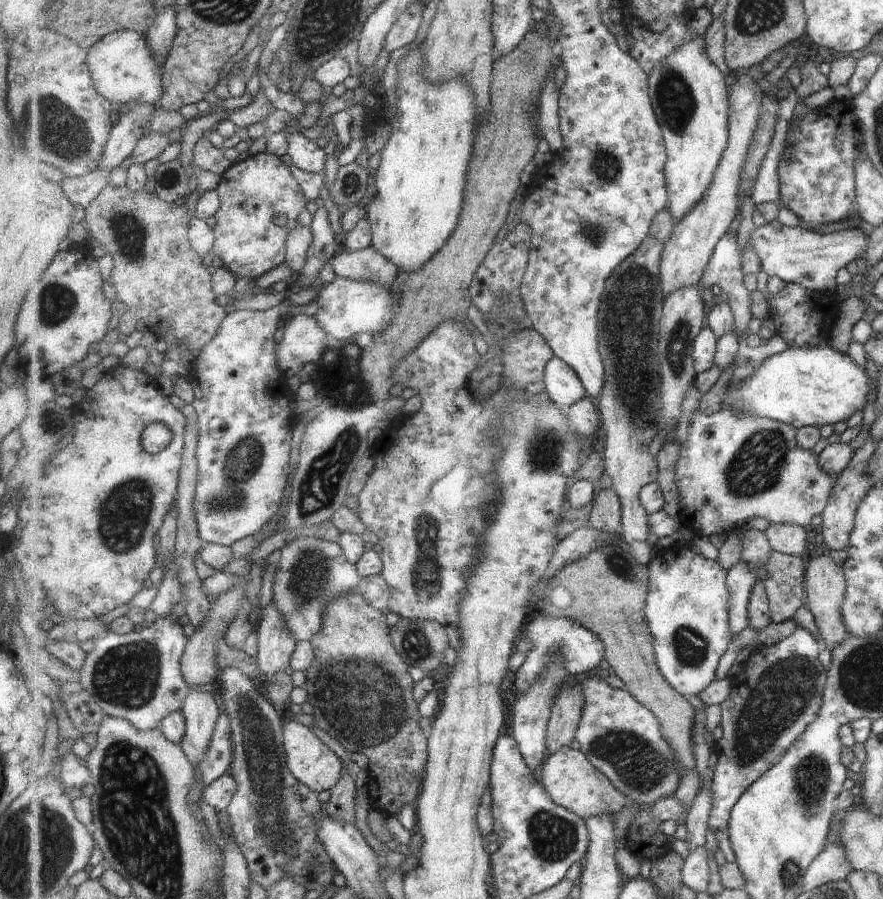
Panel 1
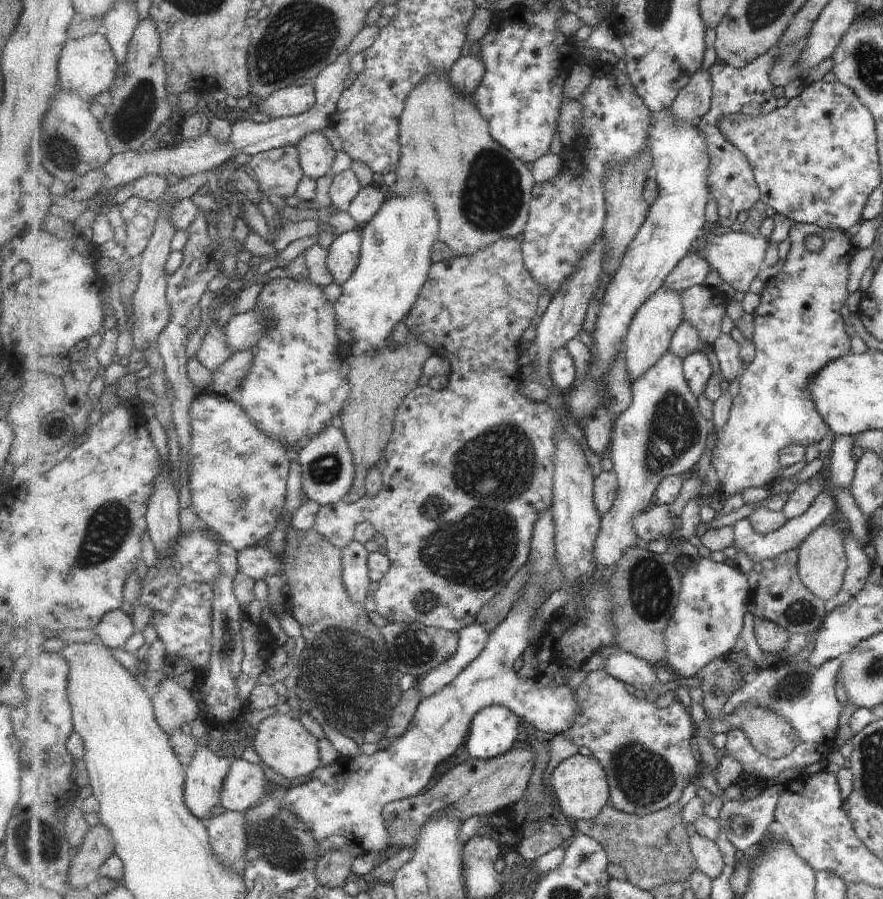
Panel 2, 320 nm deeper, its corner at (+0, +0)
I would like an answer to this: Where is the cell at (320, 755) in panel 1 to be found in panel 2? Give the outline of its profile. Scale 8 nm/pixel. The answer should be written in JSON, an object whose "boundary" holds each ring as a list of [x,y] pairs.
{"boundary":[[[280,709],[274,716],[260,722],[251,745],[267,767],[286,779],[307,777],[322,767],[318,739],[286,709]]]}

